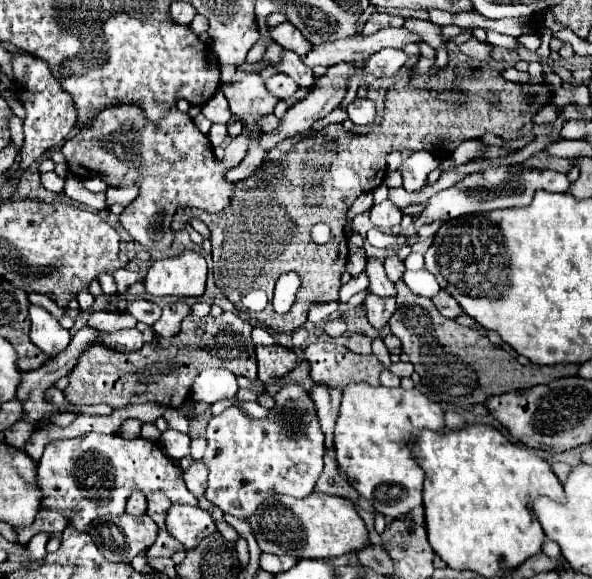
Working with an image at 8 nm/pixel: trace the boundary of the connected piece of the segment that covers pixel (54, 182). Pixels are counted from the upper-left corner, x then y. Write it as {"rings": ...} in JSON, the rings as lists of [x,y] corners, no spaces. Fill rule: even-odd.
{"rings":[[[50,171],[50,173],[42,173],[42,185],[44,185],[48,191],[64,193],[64,179],[58,177],[54,171]]]}

